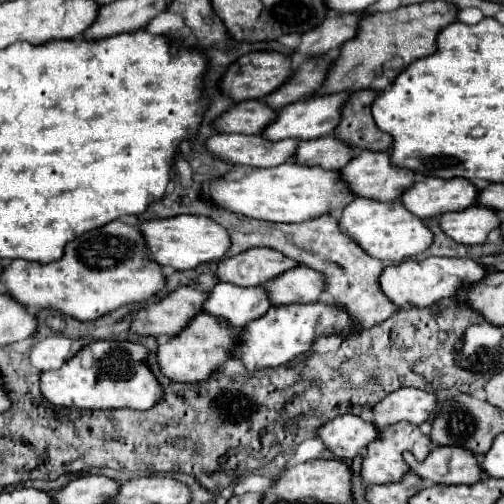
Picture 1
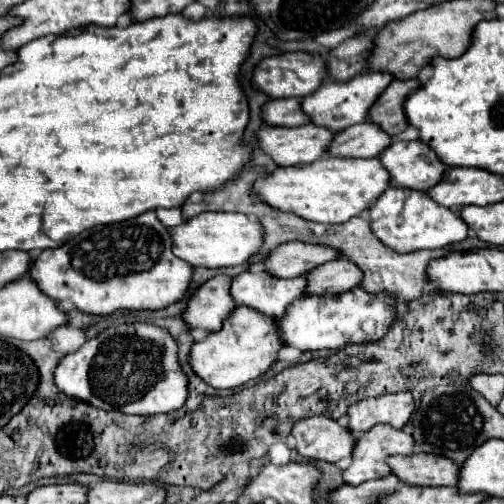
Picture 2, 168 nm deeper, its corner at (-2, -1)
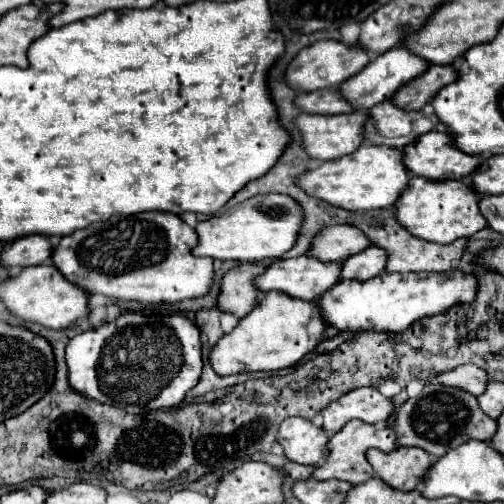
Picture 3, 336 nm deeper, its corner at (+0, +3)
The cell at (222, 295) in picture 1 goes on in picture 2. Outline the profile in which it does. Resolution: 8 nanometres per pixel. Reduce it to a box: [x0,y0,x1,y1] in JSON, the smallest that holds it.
[230,272,304,318]

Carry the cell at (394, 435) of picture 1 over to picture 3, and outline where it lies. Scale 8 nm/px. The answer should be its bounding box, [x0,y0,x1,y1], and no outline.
[312,420,398,486]

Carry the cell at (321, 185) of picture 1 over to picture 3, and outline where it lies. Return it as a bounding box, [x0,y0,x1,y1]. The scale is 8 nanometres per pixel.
[298,144,410,212]

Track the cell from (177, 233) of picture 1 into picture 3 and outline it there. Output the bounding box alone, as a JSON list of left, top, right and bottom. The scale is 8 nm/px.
[192,194,304,262]

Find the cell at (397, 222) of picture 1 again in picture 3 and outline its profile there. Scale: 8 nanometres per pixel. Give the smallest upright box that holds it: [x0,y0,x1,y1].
[396,176,488,244]

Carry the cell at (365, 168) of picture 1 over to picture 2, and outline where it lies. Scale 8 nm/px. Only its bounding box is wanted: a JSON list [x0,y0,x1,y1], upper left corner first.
[380,142,446,190]

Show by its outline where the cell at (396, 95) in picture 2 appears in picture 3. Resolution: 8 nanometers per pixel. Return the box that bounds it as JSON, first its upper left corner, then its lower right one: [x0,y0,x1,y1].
[392,66,458,110]

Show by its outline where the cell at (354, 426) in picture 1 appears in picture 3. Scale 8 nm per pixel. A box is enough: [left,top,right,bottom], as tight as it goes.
[276,418,328,464]

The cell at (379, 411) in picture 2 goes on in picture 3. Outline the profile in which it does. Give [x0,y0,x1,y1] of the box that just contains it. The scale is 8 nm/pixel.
[322,388,392,434]

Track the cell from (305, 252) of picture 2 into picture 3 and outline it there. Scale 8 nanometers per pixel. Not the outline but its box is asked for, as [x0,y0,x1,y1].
[308,224,370,262]

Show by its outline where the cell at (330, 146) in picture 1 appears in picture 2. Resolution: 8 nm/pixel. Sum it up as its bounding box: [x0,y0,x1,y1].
[328,122,390,158]

